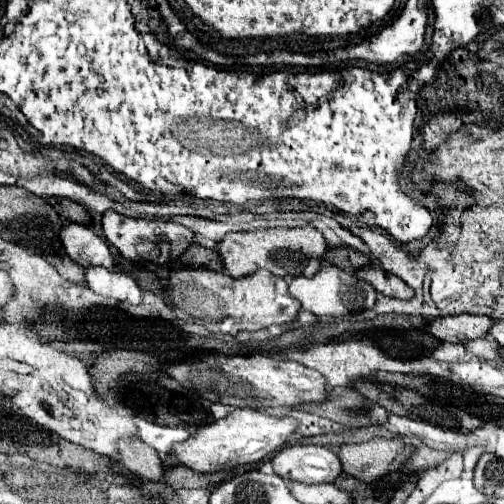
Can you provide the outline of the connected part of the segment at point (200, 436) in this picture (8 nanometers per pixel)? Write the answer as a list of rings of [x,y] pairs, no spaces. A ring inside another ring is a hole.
[[[234,409],[228,417],[214,421],[212,425],[200,427],[196,435],[174,447],[178,461],[200,473],[214,473],[236,465],[264,461],[272,451],[280,449],[292,433],[298,429],[298,421],[292,417],[276,417],[256,409]]]

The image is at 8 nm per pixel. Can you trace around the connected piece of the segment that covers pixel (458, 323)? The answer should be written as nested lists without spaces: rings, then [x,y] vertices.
[[[452,315],[438,317],[428,323],[428,331],[440,341],[448,343],[464,343],[478,337],[486,337],[494,319],[480,315]]]

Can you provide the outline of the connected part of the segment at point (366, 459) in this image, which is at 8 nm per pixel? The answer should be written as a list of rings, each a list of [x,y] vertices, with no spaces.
[[[400,435],[392,439],[374,437],[366,443],[342,445],[338,457],[342,461],[344,473],[362,481],[374,481],[388,471],[400,469],[400,465],[410,459],[414,449],[416,447],[406,443]]]

